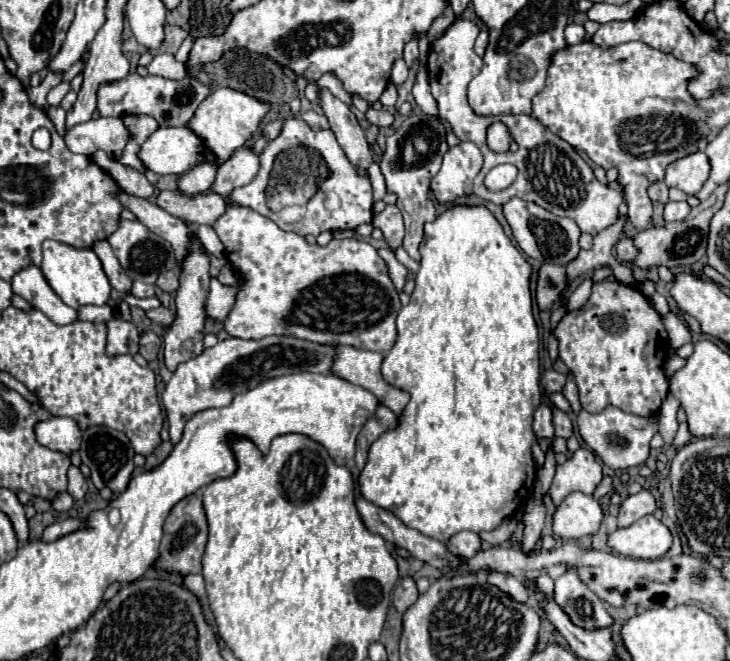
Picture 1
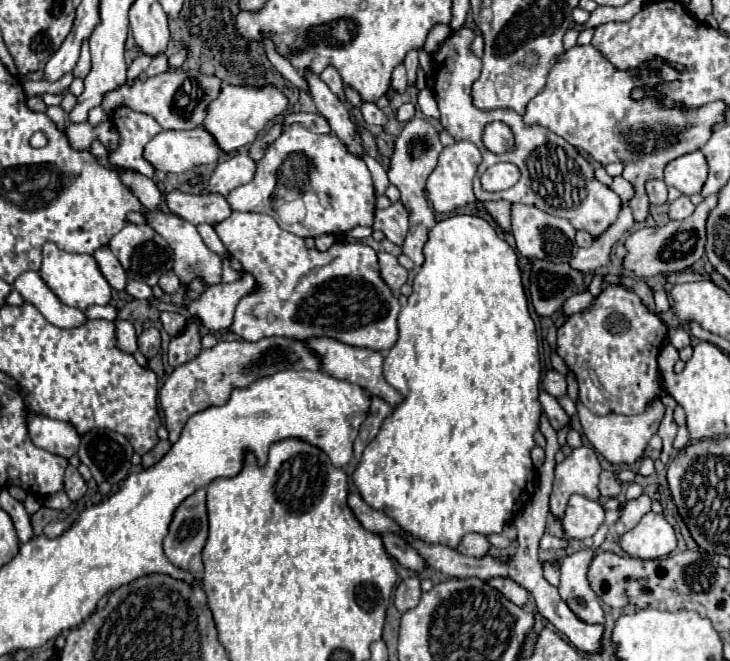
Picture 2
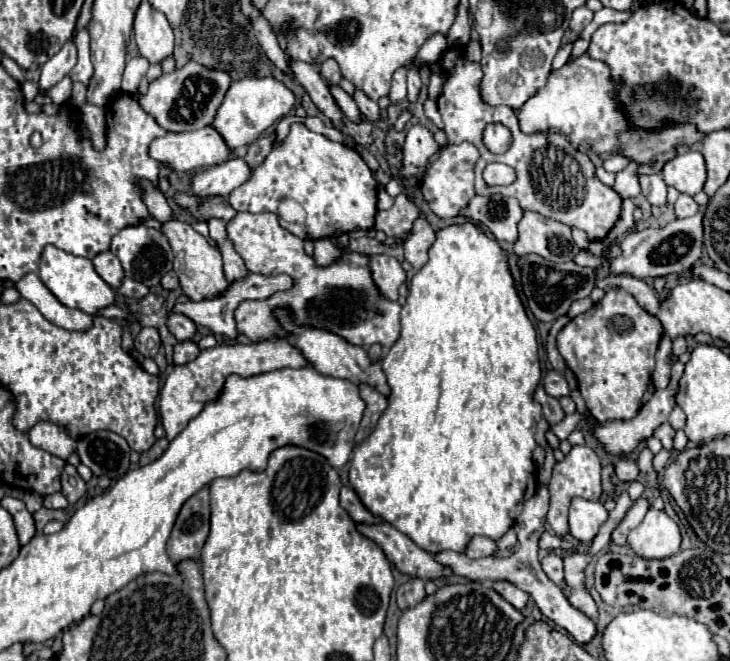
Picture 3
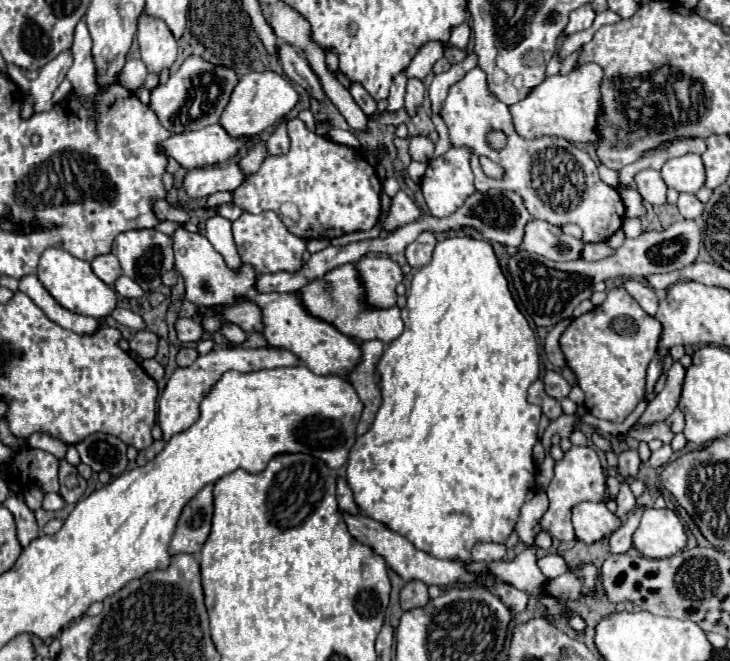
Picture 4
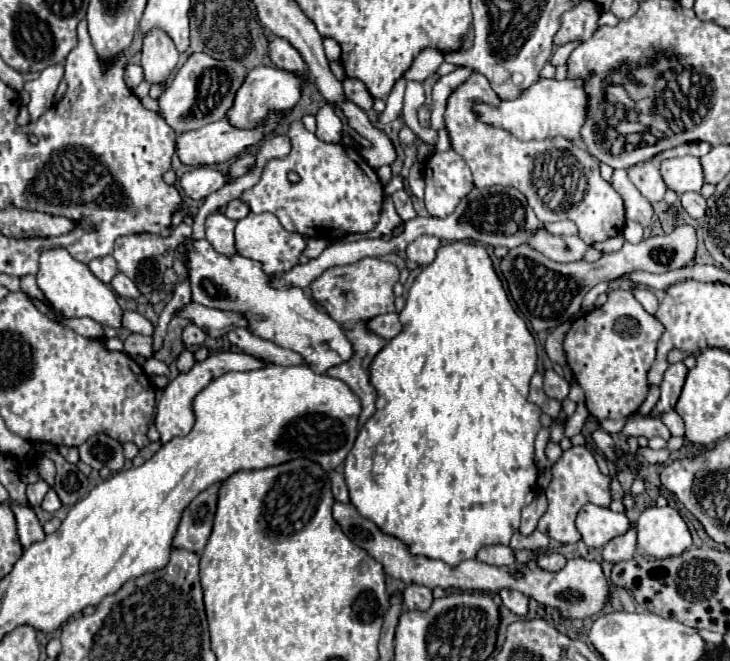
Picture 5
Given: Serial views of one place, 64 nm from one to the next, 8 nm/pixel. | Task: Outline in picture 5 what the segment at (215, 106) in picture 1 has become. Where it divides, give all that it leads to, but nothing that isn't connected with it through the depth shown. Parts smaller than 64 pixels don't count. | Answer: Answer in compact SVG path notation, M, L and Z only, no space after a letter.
M258 66L254 70L248 72L244 84L240 86L234 106L228 112L230 122L236 128L252 128L256 126L268 112L286 112L290 108L294 108L294 104L300 100L302 96L302 86L304 86L304 78L282 70L282 68L272 68L272 66Z

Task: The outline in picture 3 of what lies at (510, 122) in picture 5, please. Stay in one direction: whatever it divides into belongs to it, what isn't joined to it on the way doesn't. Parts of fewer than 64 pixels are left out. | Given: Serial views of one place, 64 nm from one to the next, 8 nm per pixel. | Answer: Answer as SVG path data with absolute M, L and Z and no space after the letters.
M582 54L574 62L562 66L560 70L554 70L548 76L544 88L540 88L540 92L536 92L528 102L524 102L516 110L520 130L524 134L556 132L564 136L570 144L582 144L594 150L600 158L608 158L618 150L630 160L642 164L638 174L660 172L662 166L676 156L676 146L704 140L704 134L696 132L696 128L690 124L668 126L660 132L650 134L644 130L632 130L630 124L624 120L624 114L620 112L614 92L616 84L610 78L608 66L600 60L588 58L588 54Z

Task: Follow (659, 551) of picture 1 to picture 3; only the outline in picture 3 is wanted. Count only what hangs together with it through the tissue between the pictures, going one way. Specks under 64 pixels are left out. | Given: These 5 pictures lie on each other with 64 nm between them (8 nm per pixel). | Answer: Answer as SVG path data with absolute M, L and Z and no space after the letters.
M650 508L642 524L628 536L628 546L642 558L674 556L682 544L678 524L664 512Z

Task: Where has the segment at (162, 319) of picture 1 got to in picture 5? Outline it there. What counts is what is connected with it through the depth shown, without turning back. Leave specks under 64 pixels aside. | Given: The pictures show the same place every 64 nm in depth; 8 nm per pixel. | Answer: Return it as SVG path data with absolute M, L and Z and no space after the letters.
M190 324L190 326L184 328L182 338L184 338L184 344L186 344L186 346L202 346L202 342L206 340L206 334L204 334L198 326Z

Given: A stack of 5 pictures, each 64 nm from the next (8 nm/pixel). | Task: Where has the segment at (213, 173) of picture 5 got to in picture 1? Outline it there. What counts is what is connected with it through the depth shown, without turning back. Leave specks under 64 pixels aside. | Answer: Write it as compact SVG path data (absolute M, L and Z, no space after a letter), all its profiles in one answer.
M242 146L226 162L218 166L212 190L228 198L234 188L252 182L256 174L258 174L258 154L252 148Z

